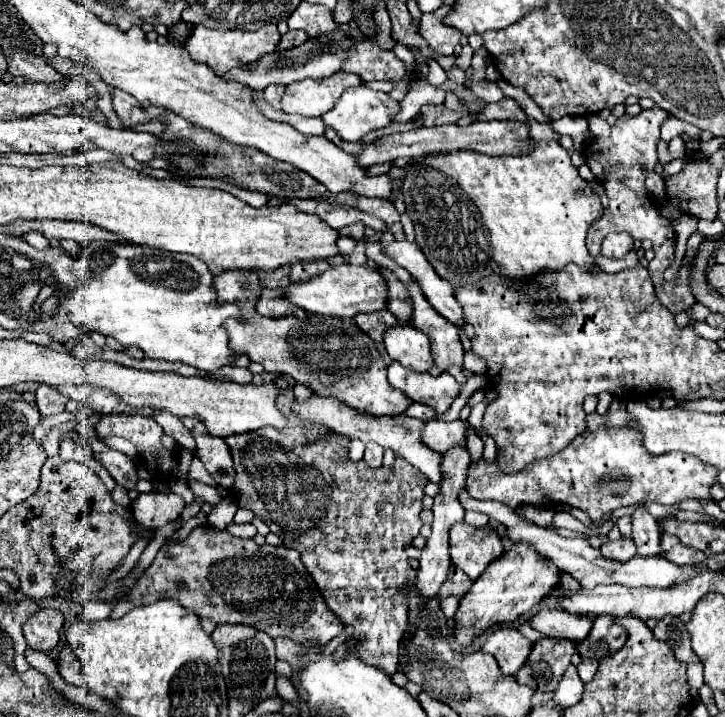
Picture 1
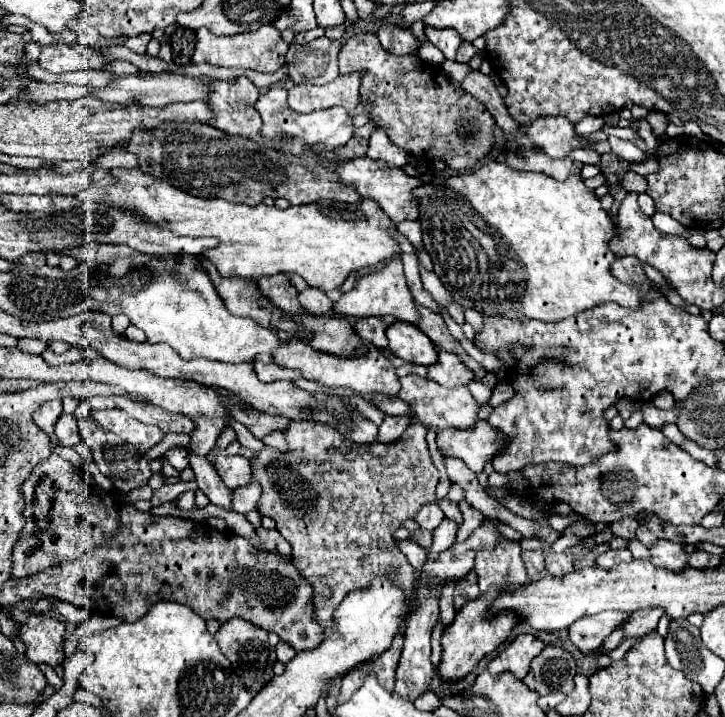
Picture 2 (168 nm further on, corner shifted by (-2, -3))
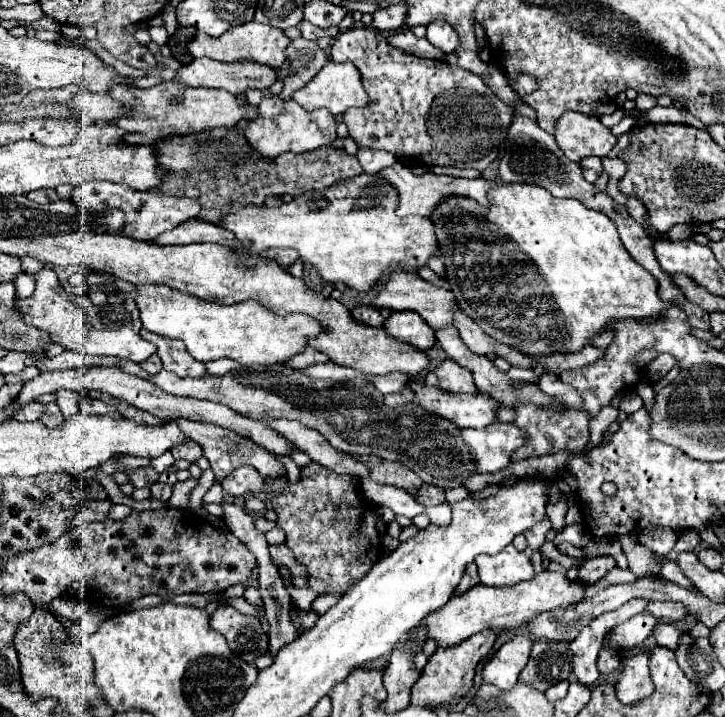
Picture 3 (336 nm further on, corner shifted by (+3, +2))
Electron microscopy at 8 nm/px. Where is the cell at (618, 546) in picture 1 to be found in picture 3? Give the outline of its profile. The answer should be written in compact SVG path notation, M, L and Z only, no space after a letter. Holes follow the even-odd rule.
M592 557L592 559L586 559L580 569L578 569L578 579L580 583L596 583L600 581L610 569L614 569L616 561L614 557Z

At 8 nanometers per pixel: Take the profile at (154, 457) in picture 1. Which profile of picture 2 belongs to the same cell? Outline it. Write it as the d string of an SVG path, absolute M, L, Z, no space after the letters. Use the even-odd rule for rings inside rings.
M99 410L99 412L93 412L93 418L101 428L121 436L121 440L135 446L141 454L149 452L165 436L165 432L159 426L143 424L121 410Z

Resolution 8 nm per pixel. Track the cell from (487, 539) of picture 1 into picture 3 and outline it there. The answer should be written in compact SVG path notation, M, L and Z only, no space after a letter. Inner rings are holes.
M514 545L504 547L496 557L480 555L474 559L474 563L478 565L482 585L490 585L490 587L516 585L536 575L526 553L516 551Z

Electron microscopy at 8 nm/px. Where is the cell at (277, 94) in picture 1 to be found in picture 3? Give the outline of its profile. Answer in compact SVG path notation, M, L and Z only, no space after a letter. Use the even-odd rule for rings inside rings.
M264 97L258 105L260 117L252 123L240 123L240 131L248 143L252 143L254 151L260 151L260 155L266 155L268 159L276 159L284 153L302 153L312 151L316 147L332 145L336 139L336 121L326 109L316 111L304 111L294 101L282 101L278 97Z

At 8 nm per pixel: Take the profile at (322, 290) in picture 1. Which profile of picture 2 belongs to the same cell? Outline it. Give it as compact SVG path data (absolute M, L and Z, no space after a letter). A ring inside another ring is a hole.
M393 258L389 264L385 264L379 272L365 274L357 280L355 288L345 292L339 302L333 304L333 312L343 318L367 318L367 316L395 316L397 320L405 322L415 322L419 318L415 306L413 306L413 296L407 288L405 276L403 276L403 264L399 258Z

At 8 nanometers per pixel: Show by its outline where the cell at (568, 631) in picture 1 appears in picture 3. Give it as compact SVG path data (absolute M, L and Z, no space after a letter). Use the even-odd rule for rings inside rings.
M632 599L624 603L620 609L596 617L588 627L580 631L580 635L570 643L570 651L574 659L574 673L580 683L588 687L596 685L596 681L600 679L600 673L596 669L596 659L602 649L604 635L608 635L608 631L616 627L616 623L624 623L630 617L642 613L646 605L648 605L646 599Z

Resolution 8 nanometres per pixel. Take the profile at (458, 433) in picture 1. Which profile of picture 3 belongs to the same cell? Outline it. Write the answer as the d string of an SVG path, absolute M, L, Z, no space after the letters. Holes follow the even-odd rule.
M492 423L484 429L462 429L470 455L480 473L496 473L510 463L512 451L524 445L526 435L514 423Z

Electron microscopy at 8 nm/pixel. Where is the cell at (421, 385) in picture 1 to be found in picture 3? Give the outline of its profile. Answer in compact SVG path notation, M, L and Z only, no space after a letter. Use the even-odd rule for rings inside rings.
M416 379L410 381L410 387L416 391L416 397L414 397L416 405L442 415L444 419L450 419L460 429L464 427L482 429L498 421L496 419L498 401L494 401L486 393L452 395L438 387L430 387L422 381L416 381Z

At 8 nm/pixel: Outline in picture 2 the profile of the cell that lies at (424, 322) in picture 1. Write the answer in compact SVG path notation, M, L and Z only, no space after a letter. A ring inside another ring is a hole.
M437 348L439 360L429 368L429 378L445 388L457 388L473 380L473 372L463 364L457 352L449 352L445 348Z

